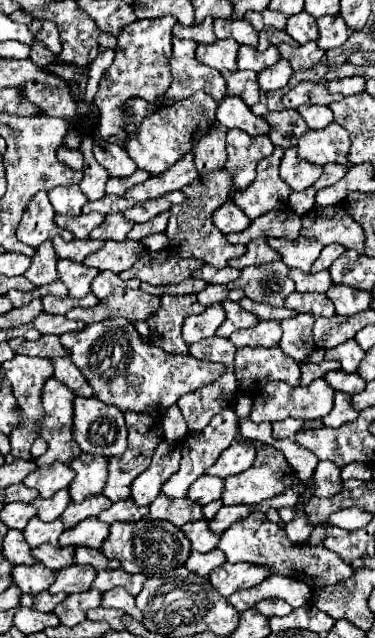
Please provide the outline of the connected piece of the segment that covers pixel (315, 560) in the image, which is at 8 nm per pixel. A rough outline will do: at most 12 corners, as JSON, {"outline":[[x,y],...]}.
{"outline":[[260,511],[224,531],[228,563],[268,565],[312,589],[354,573],[338,555],[294,545]]}

